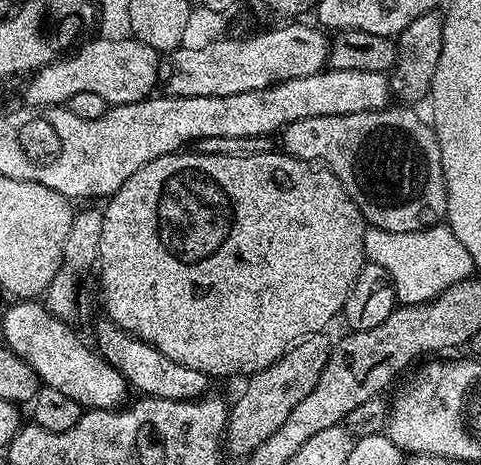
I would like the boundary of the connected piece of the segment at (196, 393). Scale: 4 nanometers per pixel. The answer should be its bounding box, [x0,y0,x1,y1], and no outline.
[97,320,208,400]

